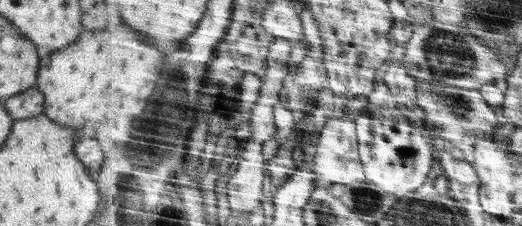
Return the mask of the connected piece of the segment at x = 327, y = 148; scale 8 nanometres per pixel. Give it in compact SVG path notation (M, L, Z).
M331 117L325 129L321 131L321 141L317 147L317 157L314 157L314 169L319 177L331 179L333 183L355 183L365 181L365 165L361 163L359 153L359 135L357 135L357 121L351 117Z

